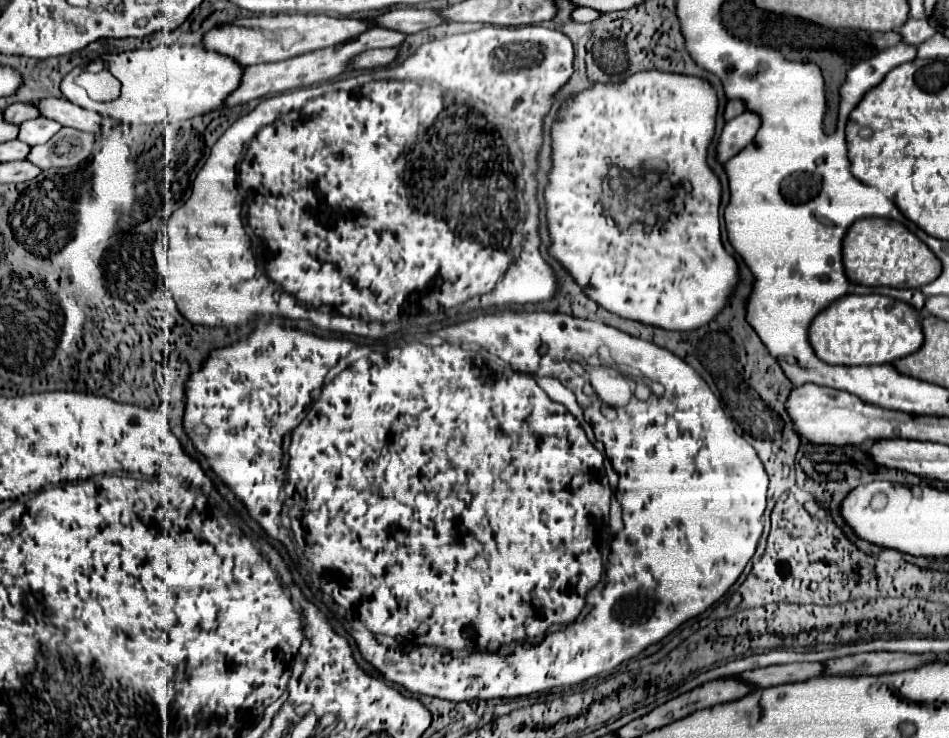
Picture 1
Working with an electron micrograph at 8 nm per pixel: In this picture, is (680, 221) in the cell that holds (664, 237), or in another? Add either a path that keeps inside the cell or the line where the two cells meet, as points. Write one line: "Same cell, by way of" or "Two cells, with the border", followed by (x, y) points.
Same cell, by way of (674, 233)

